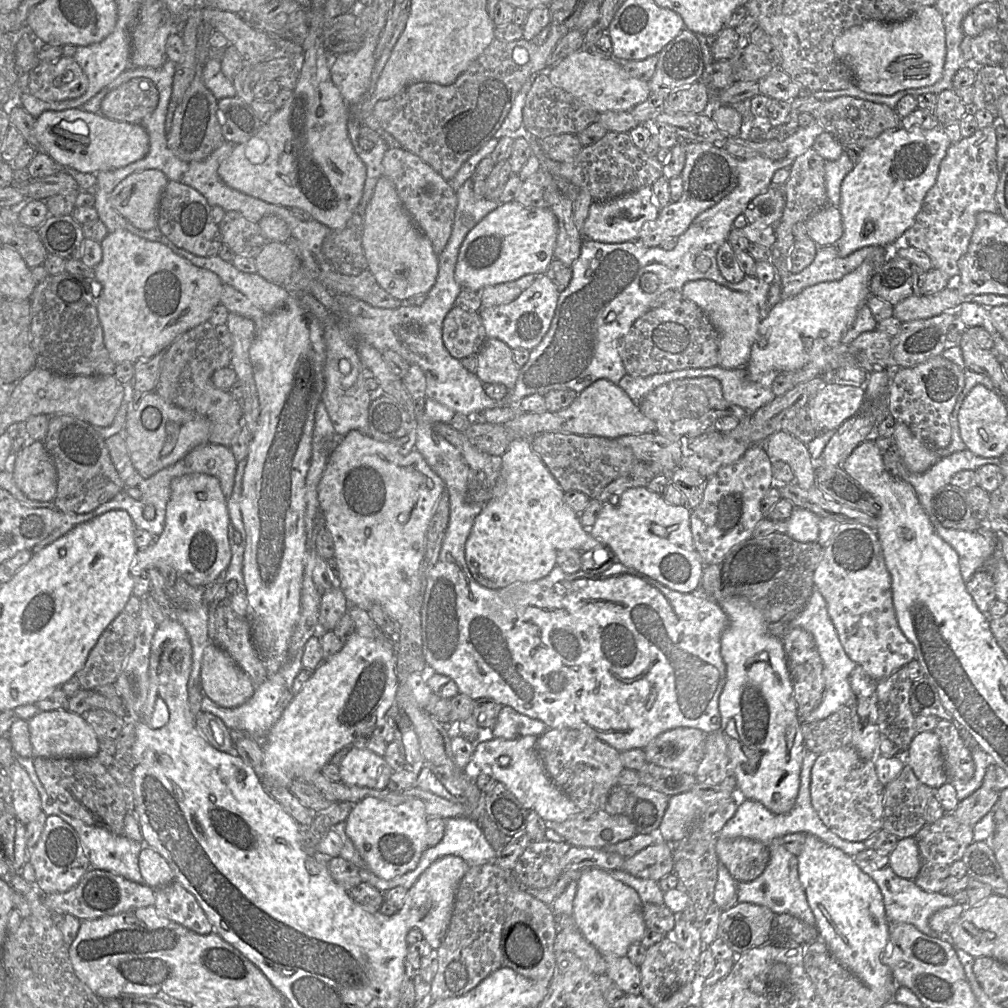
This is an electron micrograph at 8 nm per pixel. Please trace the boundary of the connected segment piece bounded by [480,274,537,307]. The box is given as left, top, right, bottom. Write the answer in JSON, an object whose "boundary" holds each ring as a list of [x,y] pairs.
{"boundary":[[[527,274],[521,278],[486,286],[480,291],[482,307],[493,307],[508,304],[517,299],[537,278],[535,274]]]}

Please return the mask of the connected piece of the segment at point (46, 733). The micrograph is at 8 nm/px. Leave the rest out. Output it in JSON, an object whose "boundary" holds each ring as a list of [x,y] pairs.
{"boundary":[[[68,709],[40,711],[29,721],[34,757],[94,758],[99,753],[99,738],[83,716]]]}

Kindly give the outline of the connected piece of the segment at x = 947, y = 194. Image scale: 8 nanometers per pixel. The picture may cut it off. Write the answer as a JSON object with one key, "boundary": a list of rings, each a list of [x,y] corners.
{"boundary":[[[996,124],[978,129],[972,136],[962,137],[958,142],[951,144],[946,156],[940,163],[935,184],[927,192],[913,225],[903,234],[902,243],[925,252],[930,257],[933,268],[939,269],[954,281],[960,274],[958,262],[968,250],[976,226],[977,214],[980,212],[998,213],[996,189],[999,170],[996,148]]]}

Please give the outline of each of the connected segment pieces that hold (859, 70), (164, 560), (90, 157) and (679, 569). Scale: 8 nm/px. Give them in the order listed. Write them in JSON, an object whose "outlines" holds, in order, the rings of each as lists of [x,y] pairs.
{"outlines":[[[[925,6],[902,21],[866,21],[839,35],[833,50],[851,69],[856,86],[864,92],[891,96],[898,91],[931,86],[942,78],[944,70],[946,44],[942,16],[935,6]]],[[[193,473],[174,478],[164,531],[150,546],[138,550],[130,567],[132,576],[168,565],[190,585],[208,586],[222,576],[230,564],[229,524],[227,499],[216,477]]],[[[83,108],[61,111],[44,111],[36,118],[35,136],[54,161],[63,168],[95,173],[114,170],[145,157],[149,152],[149,136],[140,123],[109,119],[101,113],[91,113]]],[[[647,487],[630,488],[603,503],[594,525],[587,531],[604,544],[623,565],[645,574],[671,590],[680,593],[698,591],[699,594],[704,564],[694,546],[690,529],[690,512],[691,509],[686,505],[671,505],[662,495],[650,491]]]]}

